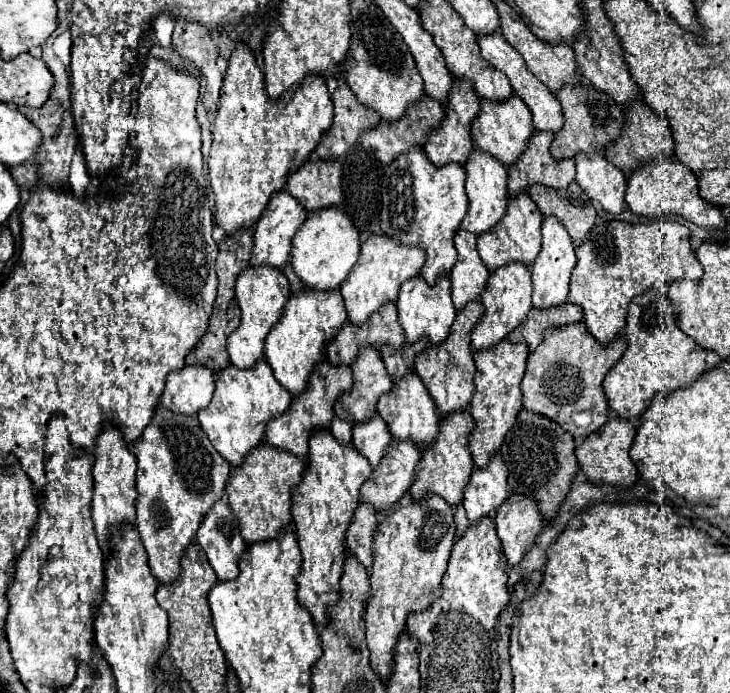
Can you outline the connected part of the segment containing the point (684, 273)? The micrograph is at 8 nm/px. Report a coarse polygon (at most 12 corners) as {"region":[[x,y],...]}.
{"region":[[598,215],[568,301],[610,343],[628,303],[704,269],[672,219]]}

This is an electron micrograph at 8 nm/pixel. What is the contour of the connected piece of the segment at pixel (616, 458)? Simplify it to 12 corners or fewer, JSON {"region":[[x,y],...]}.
{"region":[[610,417],[576,447],[592,483],[630,487],[632,421]]}

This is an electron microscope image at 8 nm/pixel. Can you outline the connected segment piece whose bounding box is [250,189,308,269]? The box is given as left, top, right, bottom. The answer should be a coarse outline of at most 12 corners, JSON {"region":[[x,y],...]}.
{"region":[[274,193],[254,225],[250,265],[282,269],[306,209]]}

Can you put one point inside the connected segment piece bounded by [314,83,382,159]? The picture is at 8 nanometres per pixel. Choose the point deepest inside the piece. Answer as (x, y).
(351, 117)

